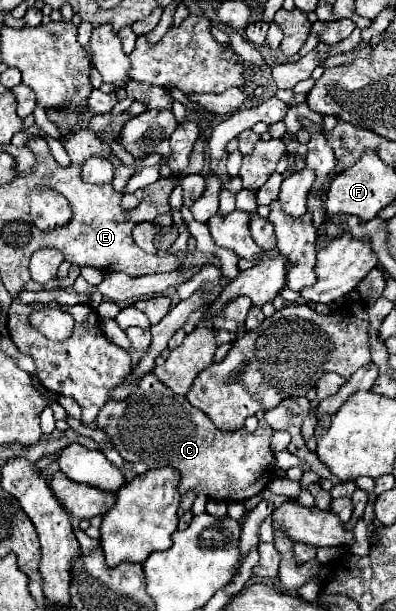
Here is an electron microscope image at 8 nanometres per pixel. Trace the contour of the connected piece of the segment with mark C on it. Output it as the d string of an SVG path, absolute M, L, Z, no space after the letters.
M153 372L137 380L137 390L123 400L109 400L99 416L97 428L107 432L113 446L125 462L145 462L149 468L173 466L181 474L181 494L193 490L211 500L243 502L259 494L269 482L277 478L275 454L271 450L273 428L265 418L259 420L255 432L247 428L223 432L187 402L177 396Z

